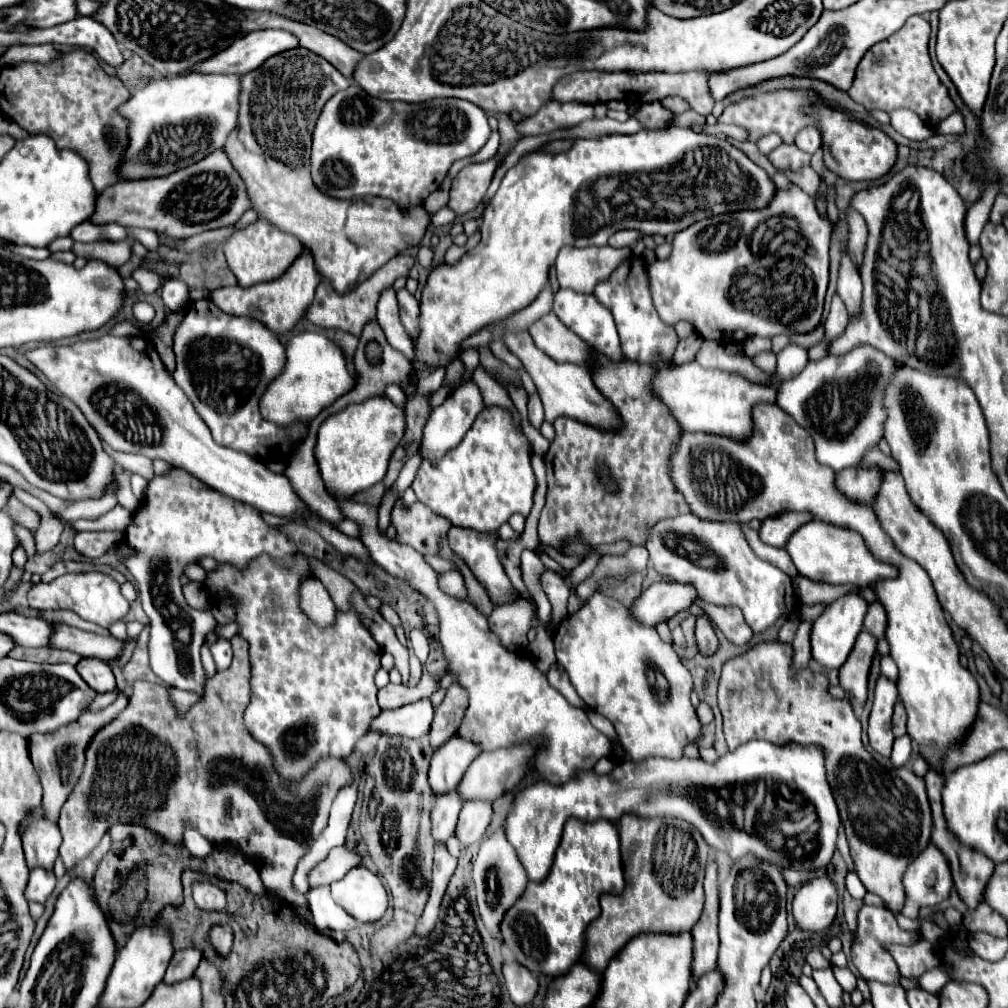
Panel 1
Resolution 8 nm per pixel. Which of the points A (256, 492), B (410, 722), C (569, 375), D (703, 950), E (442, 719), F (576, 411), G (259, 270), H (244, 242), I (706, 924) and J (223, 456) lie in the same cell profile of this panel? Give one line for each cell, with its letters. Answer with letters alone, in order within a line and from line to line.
A J
B
C F
D I
E
G H

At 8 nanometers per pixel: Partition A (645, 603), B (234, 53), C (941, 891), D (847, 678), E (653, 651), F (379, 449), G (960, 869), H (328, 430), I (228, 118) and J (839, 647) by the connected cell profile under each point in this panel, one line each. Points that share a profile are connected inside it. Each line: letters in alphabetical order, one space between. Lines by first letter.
A
B
C
D
E
F H
G
I
J

